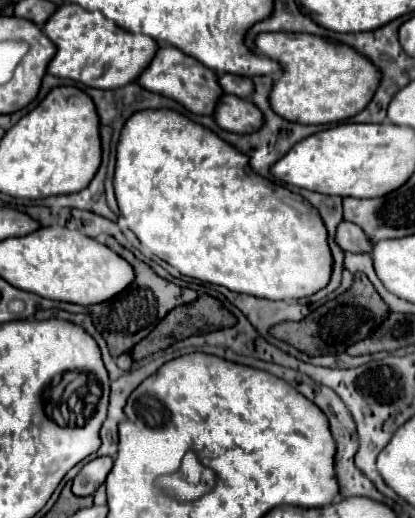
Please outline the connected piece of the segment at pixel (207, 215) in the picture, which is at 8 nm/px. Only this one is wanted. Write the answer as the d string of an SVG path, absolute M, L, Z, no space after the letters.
M146 109L146 111L138 111L134 113L126 125L120 131L120 139L116 145L116 171L114 171L114 193L116 193L116 201L120 207L122 217L126 219L130 231L140 239L140 243L154 253L158 259L170 263L172 267L176 267L182 275L192 277L192 279L200 279L206 283L214 283L214 285L222 285L226 289L232 289L236 293L246 293L246 295L256 295L262 299L300 299L300 297L308 297L312 293L316 293L318 289L326 287L326 283L330 281L330 271L332 271L332 255L328 249L328 241L326 241L326 227L318 215L318 211L300 195L288 191L282 185L276 185L260 175L256 175L250 167L248 167L248 157L242 155L240 151L236 151L232 145L228 145L226 141L222 141L216 133L212 133L210 129L190 121L188 117L170 111L170 109Z

